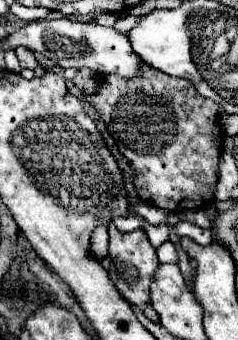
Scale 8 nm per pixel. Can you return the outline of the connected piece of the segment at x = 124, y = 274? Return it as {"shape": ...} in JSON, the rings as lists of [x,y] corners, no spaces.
{"shape":[[[114,223],[108,225],[108,233],[110,233],[110,251],[108,251],[108,257],[112,261],[110,269],[108,269],[108,275],[112,279],[112,283],[116,285],[116,289],[120,291],[120,295],[130,303],[130,305],[136,305],[140,307],[148,319],[152,321],[158,321],[158,313],[154,311],[152,303],[150,303],[150,281],[160,265],[158,261],[158,255],[156,255],[156,249],[150,245],[146,233],[142,229],[136,229],[132,233],[122,233],[116,229]]]}

